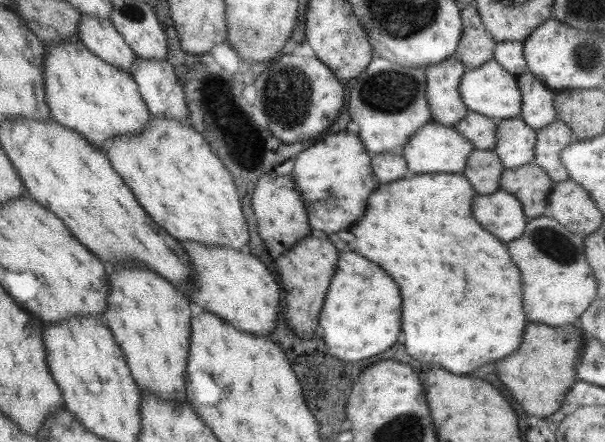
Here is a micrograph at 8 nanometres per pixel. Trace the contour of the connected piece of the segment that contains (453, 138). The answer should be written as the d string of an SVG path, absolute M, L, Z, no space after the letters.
M429 122L420 126L413 136L399 151L404 158L407 172L415 172L415 175L429 174L429 172L443 172L449 174L461 174L469 154L474 150L469 140L461 136L453 127L446 127L435 122Z

